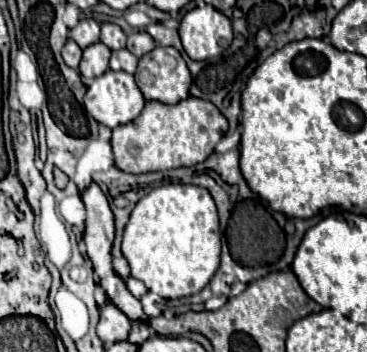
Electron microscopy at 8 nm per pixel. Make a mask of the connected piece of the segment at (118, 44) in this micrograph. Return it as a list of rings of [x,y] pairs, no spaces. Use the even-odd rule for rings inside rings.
[[[101,23],[101,43],[105,43],[109,49],[117,51],[125,47],[125,33],[121,31],[121,27],[117,27],[115,23]]]

